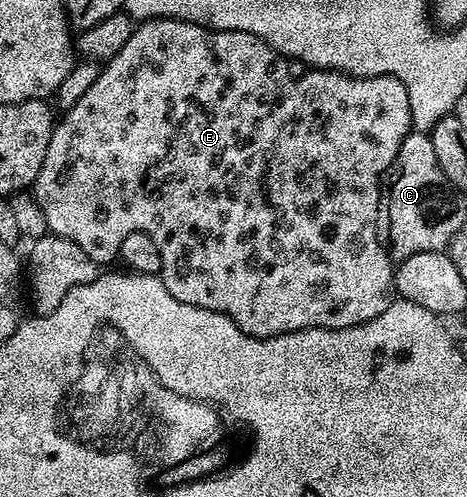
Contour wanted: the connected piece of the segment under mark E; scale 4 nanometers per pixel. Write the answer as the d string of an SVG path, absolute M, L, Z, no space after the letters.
M155 17L149 21L141 21L135 26L126 39L122 51L114 55L114 59L103 62L98 79L94 79L92 86L74 103L74 107L63 110L64 118L57 120L52 127L50 143L46 147L46 159L42 159L42 167L38 171L34 182L34 192L42 212L46 214L49 234L64 237L71 243L76 243L100 267L108 267L120 256L122 239L134 231L142 231L158 243L158 251L162 251L162 267L159 276L164 281L166 291L174 295L182 303L190 303L194 307L202 307L206 311L218 311L226 315L240 330L251 337L277 337L283 333L293 333L303 329L345 329L366 323L391 305L394 300L394 262L388 256L384 246L380 244L376 234L376 220L378 219L378 207L380 206L380 190L388 168L394 163L394 155L398 155L398 147L406 135L413 132L412 119L410 117L410 95L406 95L406 87L396 77L390 75L378 75L377 77L352 77L349 73L340 73L337 69L312 69L302 74L299 78L290 77L287 71L287 60L281 57L276 50L271 49L258 35L250 35L246 31L222 31L221 29L208 29L205 25L195 25L189 21L179 21L169 17Z

